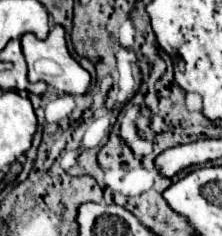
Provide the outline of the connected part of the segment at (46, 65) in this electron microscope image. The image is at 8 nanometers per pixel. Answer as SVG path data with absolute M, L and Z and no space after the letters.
M52 25L48 39L40 41L36 35L26 33L22 39L22 51L28 63L28 79L32 83L36 81L44 81L50 87L64 91L68 95L84 95L90 87L90 73L70 55L68 47L66 47L66 39L64 39L64 29L60 25Z

